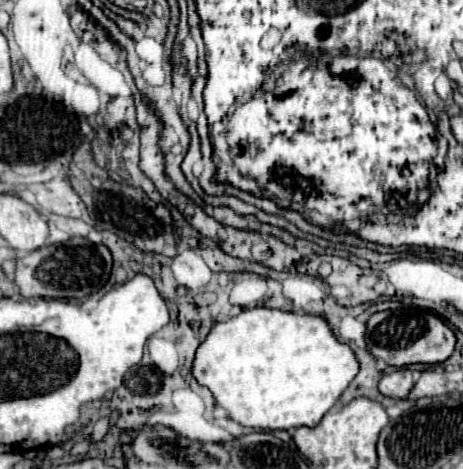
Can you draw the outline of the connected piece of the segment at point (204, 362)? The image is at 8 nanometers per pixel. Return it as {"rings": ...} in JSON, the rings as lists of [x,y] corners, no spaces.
{"rings":[[[254,307],[254,309],[244,309],[240,315],[232,317],[230,321],[226,323],[216,323],[210,331],[210,335],[206,337],[204,343],[200,343],[198,351],[196,351],[196,359],[194,359],[194,367],[192,367],[192,375],[196,377],[196,381],[200,385],[206,385],[214,397],[216,397],[216,403],[220,407],[224,407],[228,413],[230,413],[230,419],[234,419],[236,423],[242,423],[246,427],[252,427],[252,429],[270,429],[270,431],[276,431],[276,429],[294,429],[294,427],[316,427],[322,417],[332,409],[332,405],[340,399],[340,395],[344,393],[344,389],[352,383],[352,379],[358,375],[360,371],[360,363],[356,359],[356,353],[340,343],[334,333],[332,333],[332,327],[328,325],[328,321],[320,315],[310,315],[310,313],[296,313],[296,311],[282,311],[282,309],[270,309],[270,307]]]}

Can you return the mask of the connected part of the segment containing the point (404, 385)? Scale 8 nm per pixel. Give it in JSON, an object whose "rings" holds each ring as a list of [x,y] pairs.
{"rings":[[[396,369],[396,371],[390,371],[390,373],[382,375],[382,379],[378,383],[378,389],[386,397],[404,399],[412,391],[414,383],[416,381],[414,381],[414,375],[412,375],[410,369]]]}

